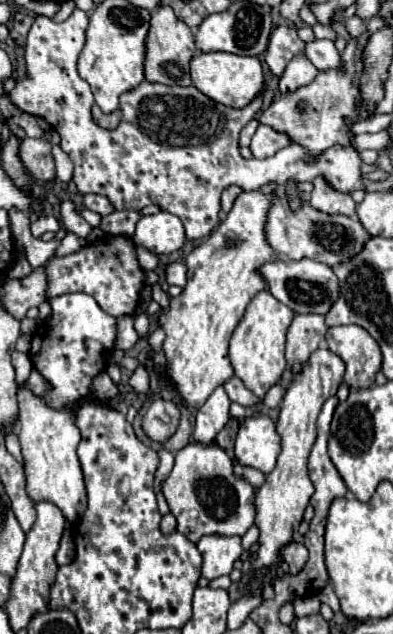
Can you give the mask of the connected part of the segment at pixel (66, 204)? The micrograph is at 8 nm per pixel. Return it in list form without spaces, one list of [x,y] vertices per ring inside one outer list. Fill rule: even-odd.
[[[72,199],[62,201],[62,205],[60,205],[60,221],[66,225],[68,231],[80,235],[82,239],[86,239],[88,233],[92,231],[92,227],[76,213],[76,203]]]

